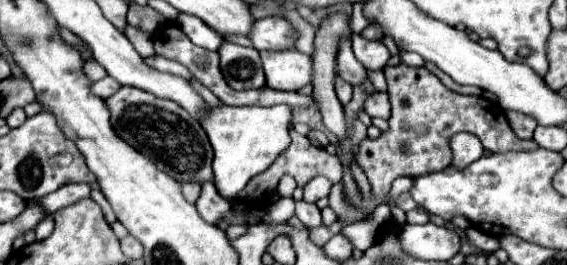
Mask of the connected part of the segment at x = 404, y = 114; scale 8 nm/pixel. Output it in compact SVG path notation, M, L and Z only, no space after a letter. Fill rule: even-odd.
M393 66L385 68L385 78L389 86L389 98L391 98L391 116L389 116L389 130L383 132L379 138L371 140L365 138L359 142L357 150L357 162L365 170L373 194L383 198L391 182L398 177L419 176L425 172L437 172L443 170L447 164L451 164L453 154L449 140L457 132L471 132L481 142L483 148L489 152L523 152L523 150L535 150L539 148L535 140L519 140L507 118L505 112L499 108L497 102L489 102L483 96L463 96L447 86L431 74L427 68L409 68L409 66ZM405 144L405 156L401 165L393 168L393 150L397 152Z

